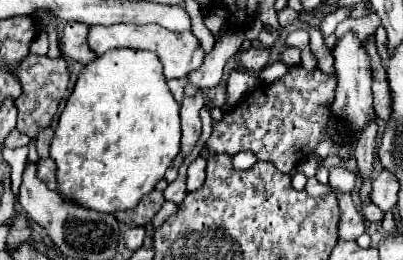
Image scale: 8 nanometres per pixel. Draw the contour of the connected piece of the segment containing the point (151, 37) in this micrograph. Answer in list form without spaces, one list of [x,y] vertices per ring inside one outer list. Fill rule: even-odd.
[[[117,23],[117,25],[95,25],[89,27],[89,37],[87,43],[91,47],[93,53],[97,53],[97,57],[101,57],[105,51],[115,49],[115,47],[129,47],[129,49],[145,49],[145,51],[153,51],[159,55],[163,67],[165,67],[165,77],[167,79],[177,79],[177,77],[185,77],[187,73],[191,73],[193,69],[197,69],[203,59],[205,53],[199,47],[199,41],[193,33],[183,31],[183,33],[173,33],[161,25],[133,25],[133,23]]]

